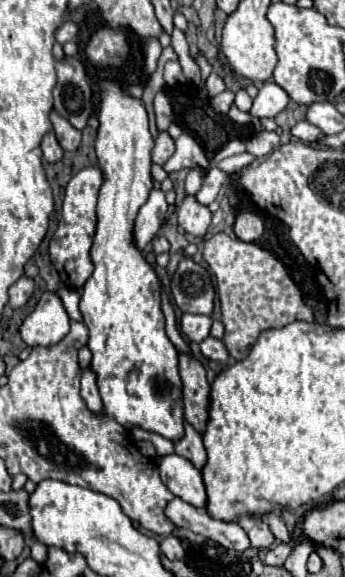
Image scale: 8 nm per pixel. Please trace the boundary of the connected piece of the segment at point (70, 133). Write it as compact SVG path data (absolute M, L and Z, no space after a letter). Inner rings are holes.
M51 111L51 123L53 123L53 131L55 131L55 137L57 137L59 145L65 151L75 151L81 143L81 131L75 129L67 119L63 119L55 111Z

